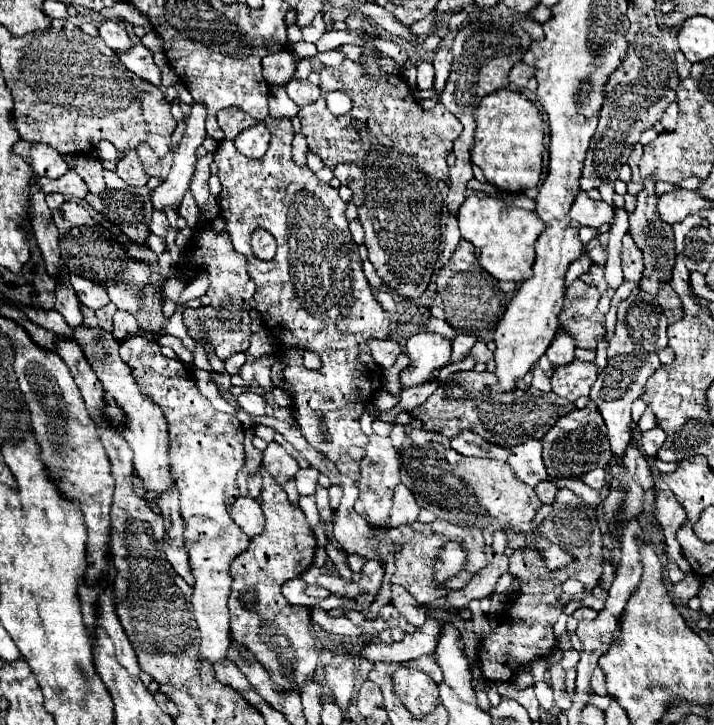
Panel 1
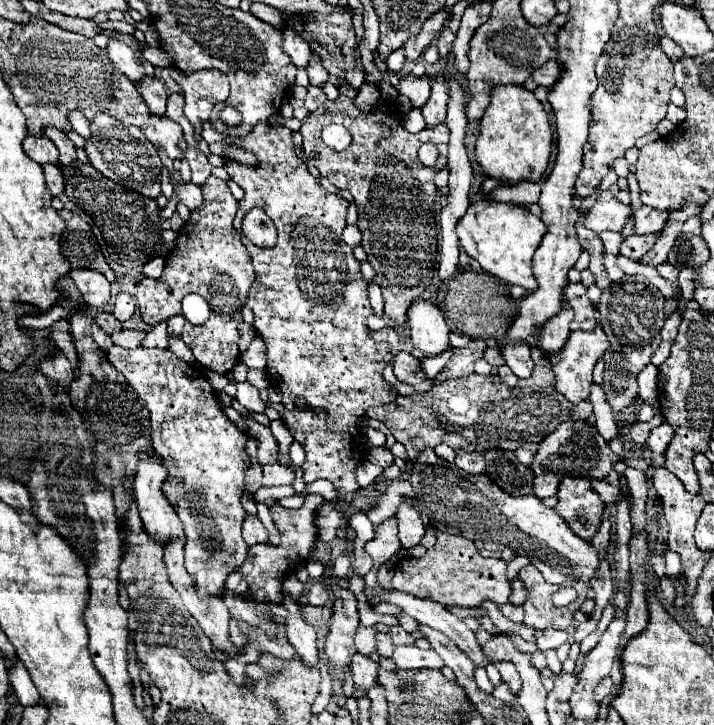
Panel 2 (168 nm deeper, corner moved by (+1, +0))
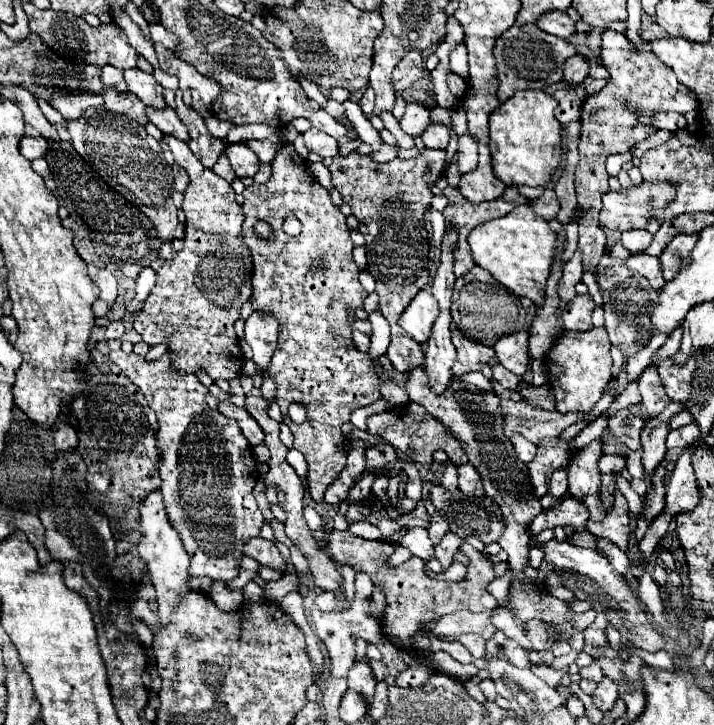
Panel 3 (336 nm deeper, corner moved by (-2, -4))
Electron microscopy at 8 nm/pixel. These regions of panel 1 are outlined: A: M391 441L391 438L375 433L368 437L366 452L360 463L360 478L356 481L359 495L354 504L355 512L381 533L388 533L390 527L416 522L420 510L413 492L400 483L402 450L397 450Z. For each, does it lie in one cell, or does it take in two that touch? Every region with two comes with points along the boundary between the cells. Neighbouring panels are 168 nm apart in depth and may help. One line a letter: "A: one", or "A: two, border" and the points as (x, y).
A: two, border (400, 483), (392, 492), (391, 509), (389, 512), (390, 526)

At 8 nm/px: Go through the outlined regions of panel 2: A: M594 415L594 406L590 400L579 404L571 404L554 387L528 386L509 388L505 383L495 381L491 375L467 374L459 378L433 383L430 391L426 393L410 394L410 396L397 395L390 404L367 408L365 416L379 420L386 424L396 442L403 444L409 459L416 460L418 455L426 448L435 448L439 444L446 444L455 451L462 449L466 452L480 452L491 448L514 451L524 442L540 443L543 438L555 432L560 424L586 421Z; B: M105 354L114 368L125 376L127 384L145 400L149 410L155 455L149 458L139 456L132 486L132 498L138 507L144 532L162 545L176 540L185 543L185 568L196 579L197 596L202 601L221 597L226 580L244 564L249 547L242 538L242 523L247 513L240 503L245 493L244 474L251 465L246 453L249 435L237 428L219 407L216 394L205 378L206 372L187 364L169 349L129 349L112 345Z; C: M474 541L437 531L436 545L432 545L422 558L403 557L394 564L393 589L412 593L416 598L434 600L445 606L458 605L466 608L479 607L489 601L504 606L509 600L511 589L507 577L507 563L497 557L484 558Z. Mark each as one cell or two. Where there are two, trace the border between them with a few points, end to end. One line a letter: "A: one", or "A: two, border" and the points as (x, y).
A: one
B: two, border (155, 454), (166, 471), (161, 493), (182, 524), (185, 542)
C: one

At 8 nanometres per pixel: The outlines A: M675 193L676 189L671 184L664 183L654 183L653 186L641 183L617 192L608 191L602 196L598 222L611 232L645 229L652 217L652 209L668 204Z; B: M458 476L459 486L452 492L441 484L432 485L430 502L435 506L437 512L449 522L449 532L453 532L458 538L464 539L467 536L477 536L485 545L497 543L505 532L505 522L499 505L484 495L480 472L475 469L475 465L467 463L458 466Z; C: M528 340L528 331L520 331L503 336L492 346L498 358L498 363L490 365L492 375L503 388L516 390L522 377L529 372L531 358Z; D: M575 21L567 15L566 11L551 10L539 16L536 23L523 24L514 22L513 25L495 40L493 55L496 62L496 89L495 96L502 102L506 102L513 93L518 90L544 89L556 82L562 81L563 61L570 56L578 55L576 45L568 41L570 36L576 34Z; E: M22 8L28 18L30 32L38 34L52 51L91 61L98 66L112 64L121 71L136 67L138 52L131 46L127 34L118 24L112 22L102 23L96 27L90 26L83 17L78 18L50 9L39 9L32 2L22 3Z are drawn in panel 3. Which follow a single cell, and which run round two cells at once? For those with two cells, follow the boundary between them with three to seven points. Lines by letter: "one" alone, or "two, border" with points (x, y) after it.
A: one
B: two, border (457, 487), (471, 496), (481, 497), (484, 495)
C: two, border (498, 363), (510, 370), (521, 379)
D: two, border (535, 25), (548, 33), (567, 39)
E: one

